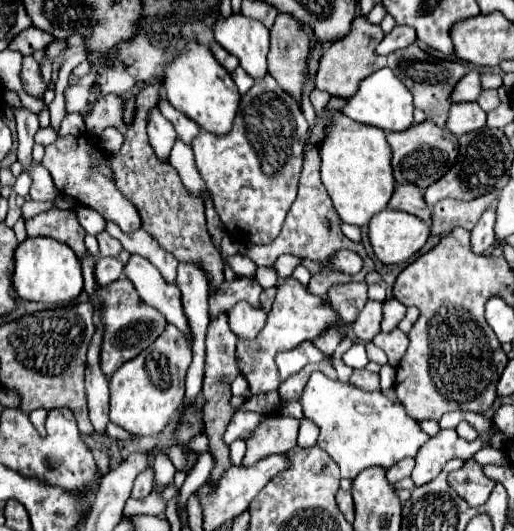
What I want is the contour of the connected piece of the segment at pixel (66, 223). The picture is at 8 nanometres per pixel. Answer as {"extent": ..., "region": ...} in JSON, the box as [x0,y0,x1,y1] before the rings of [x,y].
{"extent":[26,208,86,258],"region":[[[52,208],[48,212],[42,212],[26,222],[28,236],[50,236],[62,244],[68,244],[78,258],[86,256],[84,246],[84,228],[78,222],[78,216],[74,210],[58,210]]]}

